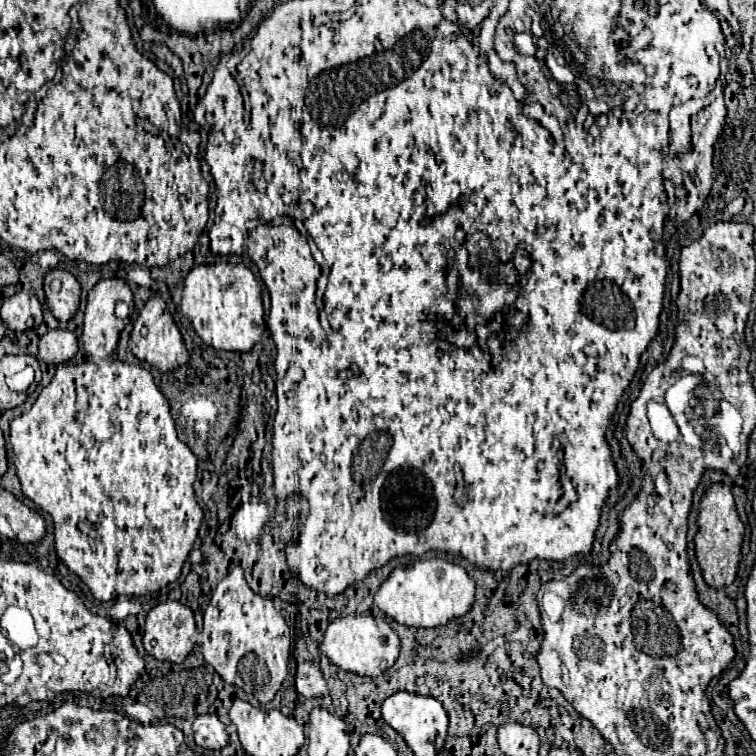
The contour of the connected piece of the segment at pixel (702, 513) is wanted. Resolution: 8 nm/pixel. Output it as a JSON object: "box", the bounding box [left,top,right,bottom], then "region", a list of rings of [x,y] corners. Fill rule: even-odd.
{"box":[694,483,744,589],"region":[[[712,483],[708,491],[702,495],[698,505],[698,533],[694,537],[696,545],[696,561],[700,565],[702,577],[708,587],[712,589],[724,589],[732,585],[736,577],[736,567],[740,561],[740,545],[744,537],[744,525],[738,517],[732,491],[724,483]]]}

